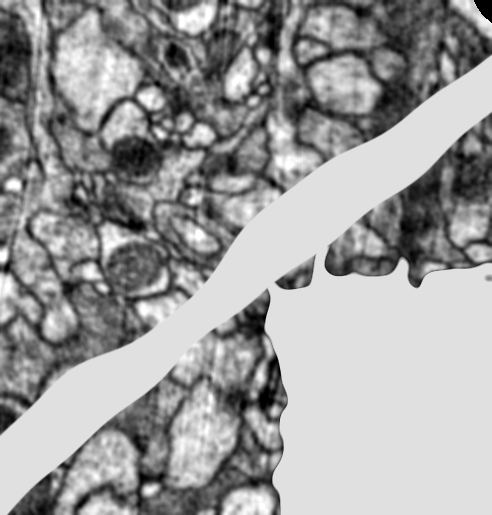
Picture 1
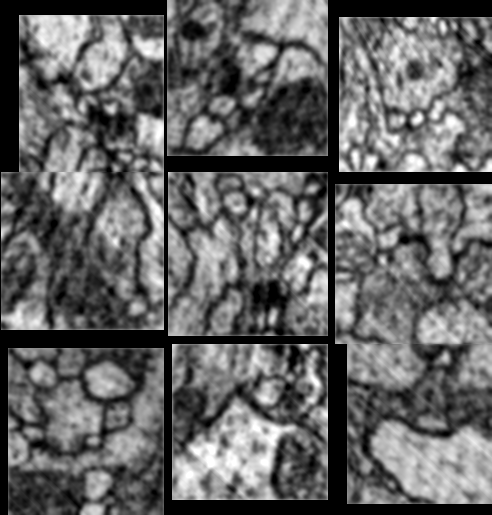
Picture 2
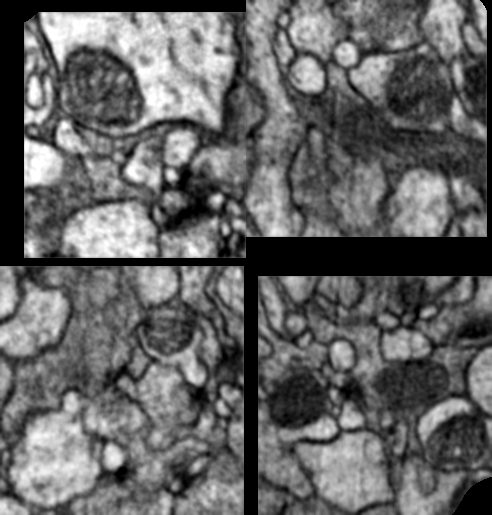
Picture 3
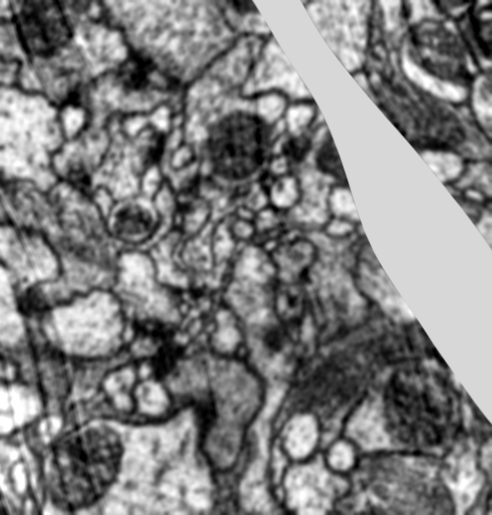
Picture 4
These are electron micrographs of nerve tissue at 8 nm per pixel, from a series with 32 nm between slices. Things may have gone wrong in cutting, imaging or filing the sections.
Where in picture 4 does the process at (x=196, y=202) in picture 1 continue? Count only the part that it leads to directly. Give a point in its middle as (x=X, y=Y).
(x=244, y=230)

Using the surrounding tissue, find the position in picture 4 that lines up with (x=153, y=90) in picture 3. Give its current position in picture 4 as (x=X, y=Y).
(x=133, y=456)

